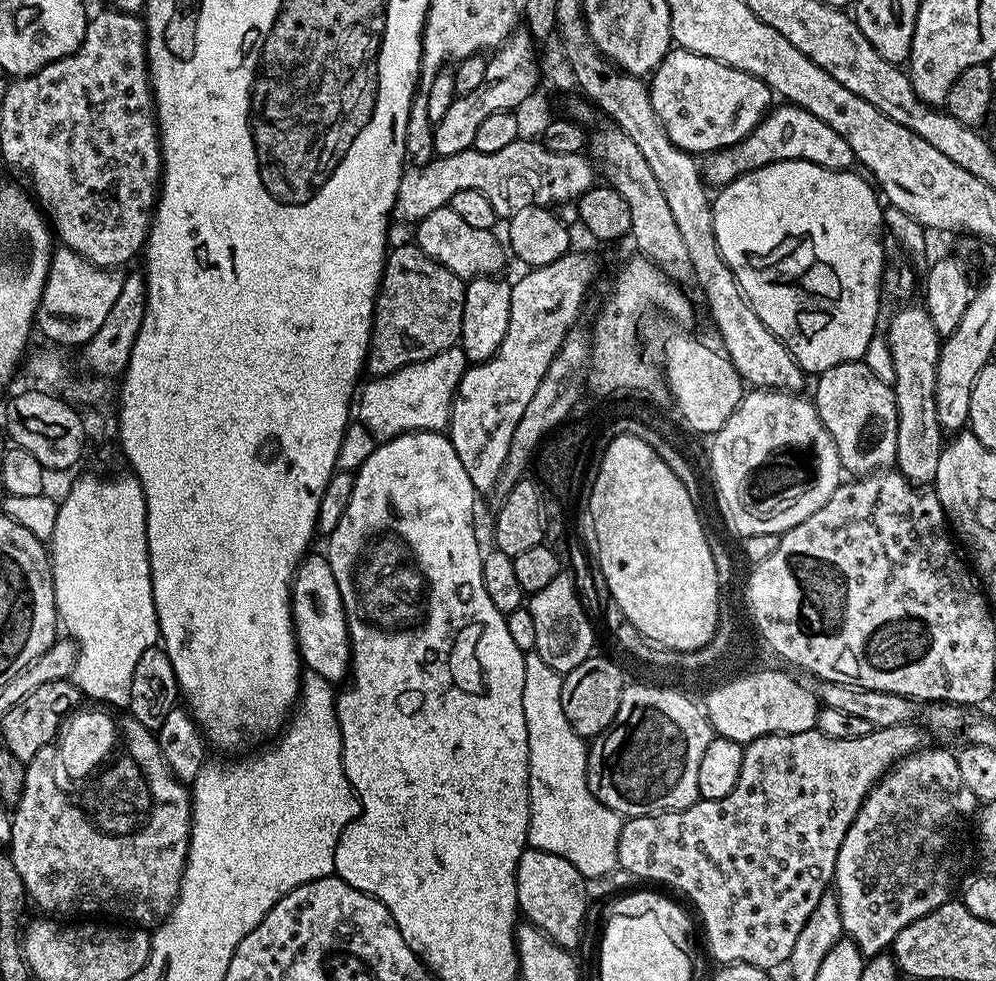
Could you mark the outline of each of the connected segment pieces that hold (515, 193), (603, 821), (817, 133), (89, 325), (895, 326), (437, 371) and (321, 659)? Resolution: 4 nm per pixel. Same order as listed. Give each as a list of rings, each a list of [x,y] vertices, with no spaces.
[[[521,138],[510,142],[510,146],[506,146],[502,150],[494,150],[494,154],[477,152],[475,148],[471,147],[462,154],[436,156],[427,164],[405,171],[400,178],[396,204],[392,207],[393,217],[397,221],[399,219],[405,220],[409,226],[415,225],[422,218],[426,218],[426,214],[451,205],[454,194],[458,194],[462,190],[478,190],[478,194],[482,194],[490,201],[490,206],[494,206],[496,215],[500,218],[511,218],[514,214],[518,214],[518,210],[526,210],[535,204],[539,208],[547,208],[557,206],[556,204],[562,203],[563,200],[579,201],[580,195],[583,192],[588,192],[597,183],[598,172],[593,161],[587,155],[578,152],[554,154],[554,150],[550,150],[547,143],[537,140]]]
[[[535,650],[524,658],[522,678],[522,710],[526,714],[528,731],[528,844],[531,847],[558,854],[570,862],[585,878],[604,876],[617,871],[618,834],[624,820],[619,812],[610,810],[594,798],[588,785],[588,749],[585,737],[579,736],[566,722],[566,710],[562,710],[562,686],[564,676],[555,672]]]
[[[781,105],[773,107],[746,139],[728,148],[721,148],[705,159],[707,162],[703,163],[702,174],[709,183],[726,185],[742,173],[752,172],[775,161],[804,160],[836,171],[847,171],[855,163],[855,156],[846,140],[826,122],[796,105]]]
[[[57,247],[36,311],[35,327],[46,339],[56,344],[87,344],[94,334],[98,334],[98,326],[106,322],[106,314],[110,314],[118,294],[122,294],[123,281],[124,276],[119,271],[100,268],[66,247]]]
[[[917,306],[900,308],[893,314],[886,339],[894,362],[894,391],[898,406],[898,446],[894,468],[912,484],[932,486],[938,474],[938,458],[942,458],[946,443],[936,409],[936,379],[942,338],[934,330],[934,322],[930,322],[928,309]]]
[[[457,346],[434,354],[434,358],[402,366],[394,374],[369,379],[369,384],[365,383],[358,392],[361,422],[380,442],[404,432],[444,432],[452,413],[456,388],[468,367],[463,350]]]
[[[305,555],[296,566],[292,589],[292,626],[296,630],[296,647],[300,649],[303,667],[314,674],[322,674],[333,686],[347,681],[352,666],[352,643],[348,637],[348,619],[330,570],[327,555]]]

